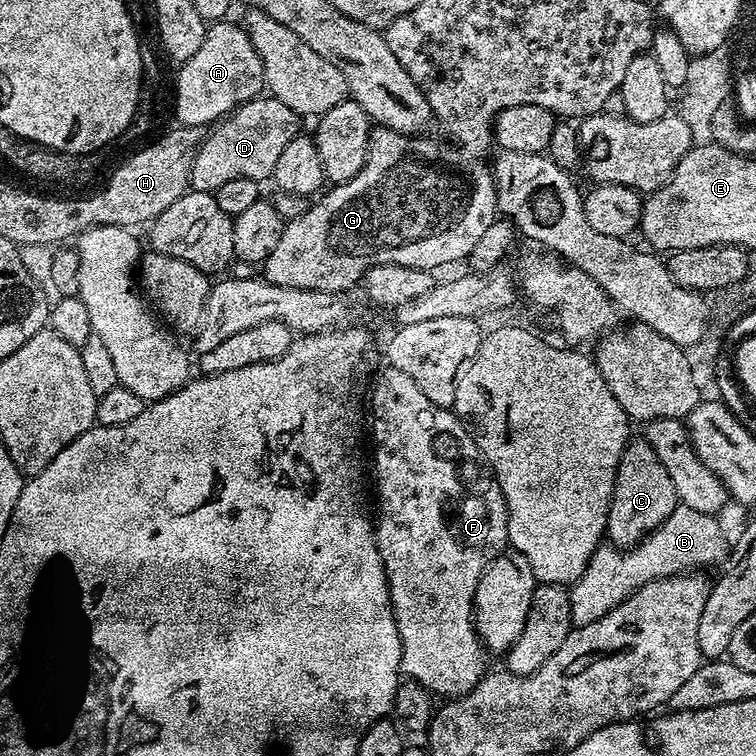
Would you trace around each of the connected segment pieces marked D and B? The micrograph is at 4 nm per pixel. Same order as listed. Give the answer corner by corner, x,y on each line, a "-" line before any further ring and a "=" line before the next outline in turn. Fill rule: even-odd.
271,94
261,95
246,102
235,112
228,113
205,135
192,163
191,191
215,194
218,186
231,182
234,178
250,178
267,181
272,175
272,168
278,162
278,154
286,150
287,144
295,136
301,135
301,117
278,102
=
678,506
662,526
658,526
654,531
649,532
642,543
636,545
631,550
624,550
615,546
601,546
597,548
596,553
590,558
584,573
579,576
575,584
571,585
570,595
572,605
570,614
572,615
573,625
579,626
598,622
614,606
618,606
630,593
642,587
646,582
657,580
663,576
679,576
682,572
691,572
693,570
707,569
707,564
716,564
725,559
726,548
724,552
724,532
720,529
719,519
716,516
707,516
698,510

